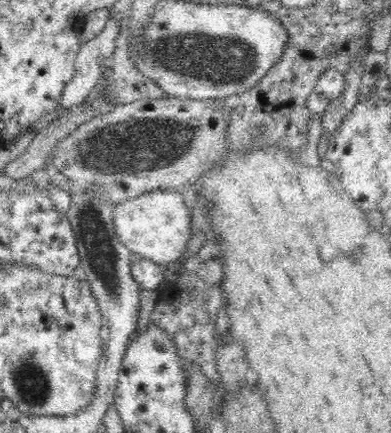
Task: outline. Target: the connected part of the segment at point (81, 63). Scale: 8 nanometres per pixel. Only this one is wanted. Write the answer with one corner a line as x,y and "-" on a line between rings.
109,19
104,29
87,42
81,42
76,58
76,71
66,85
58,108
63,109
59,116
63,116
76,104
82,104
90,91
98,85
104,77
105,62
114,53
115,37
119,34
119,23

